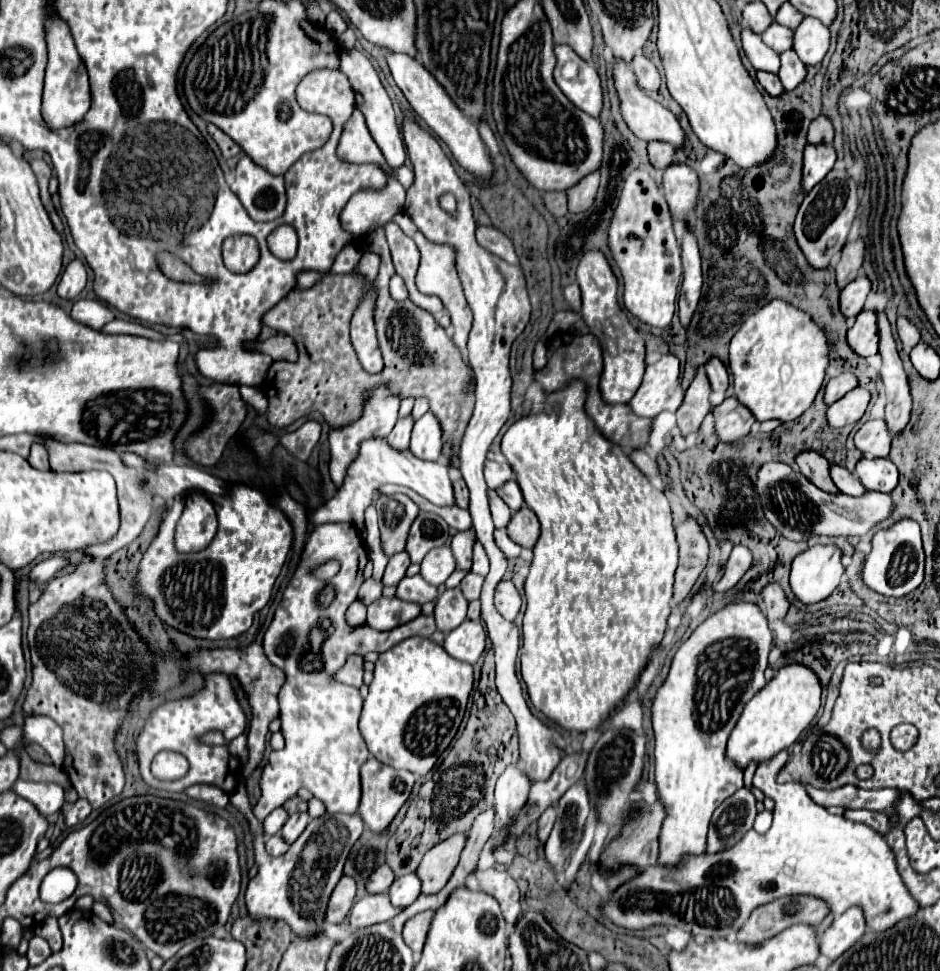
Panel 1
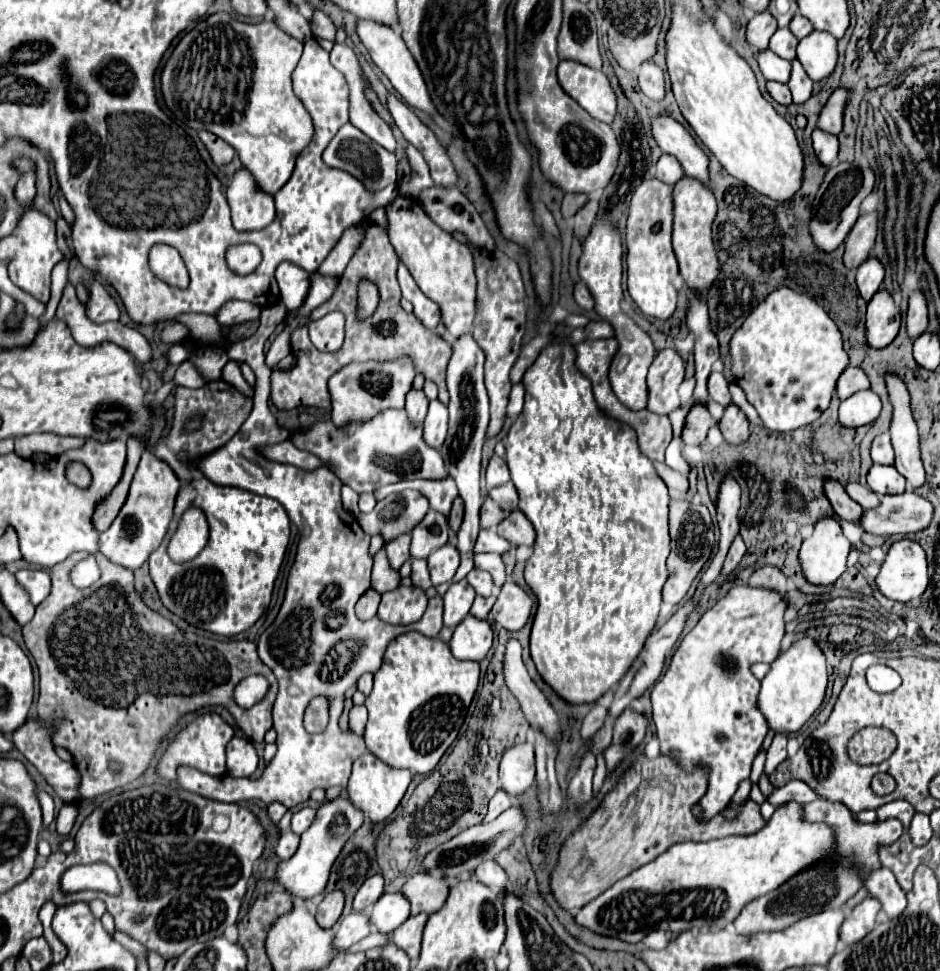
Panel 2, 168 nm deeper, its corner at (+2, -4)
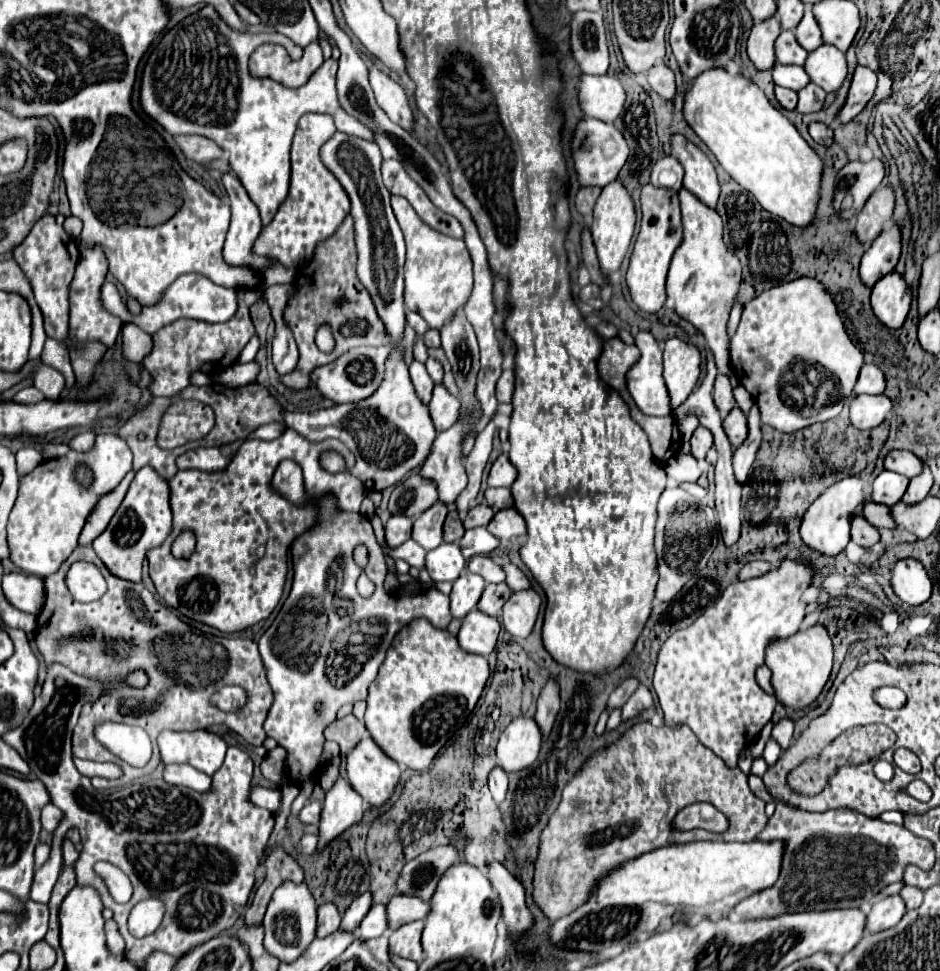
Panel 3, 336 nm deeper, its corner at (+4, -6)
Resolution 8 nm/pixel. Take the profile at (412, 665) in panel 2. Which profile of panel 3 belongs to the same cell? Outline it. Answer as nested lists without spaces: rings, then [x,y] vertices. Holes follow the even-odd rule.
[[[426,618],[406,624],[368,688],[364,724],[376,744],[400,766],[426,770],[446,740],[474,710],[490,666],[484,656],[464,652],[448,630],[432,626]]]

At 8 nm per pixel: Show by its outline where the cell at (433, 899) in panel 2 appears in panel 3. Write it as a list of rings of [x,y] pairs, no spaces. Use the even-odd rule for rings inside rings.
[[[394,896],[388,904],[386,904],[386,914],[388,914],[388,930],[398,930],[400,926],[414,922],[414,920],[422,920],[426,918],[430,910],[428,902],[422,900],[414,900],[414,896]]]

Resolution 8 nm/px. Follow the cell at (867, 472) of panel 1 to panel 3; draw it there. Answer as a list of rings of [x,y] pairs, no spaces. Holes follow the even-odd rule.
[[[884,470],[882,474],[876,476],[874,480],[874,492],[872,492],[872,500],[876,504],[898,504],[900,498],[904,496],[908,488],[908,478],[906,476],[898,476],[896,472]]]

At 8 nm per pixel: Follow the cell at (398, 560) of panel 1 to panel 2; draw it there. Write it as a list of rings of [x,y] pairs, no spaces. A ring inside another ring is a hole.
[[[408,534],[404,538],[396,538],[396,542],[392,542],[392,544],[386,544],[386,556],[388,556],[388,562],[394,570],[400,570],[400,566],[406,560],[410,560],[408,548],[410,548],[410,536]]]

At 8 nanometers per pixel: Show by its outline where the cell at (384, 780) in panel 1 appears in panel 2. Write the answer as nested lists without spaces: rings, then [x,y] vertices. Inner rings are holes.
[[[362,754],[354,766],[352,766],[352,776],[348,782],[348,796],[352,800],[352,804],[362,810],[372,822],[384,822],[400,804],[400,800],[404,798],[408,784],[412,780],[412,772],[408,770],[396,770],[390,768],[388,764],[380,762],[374,754]]]

